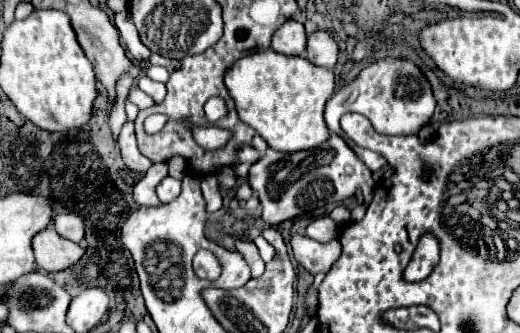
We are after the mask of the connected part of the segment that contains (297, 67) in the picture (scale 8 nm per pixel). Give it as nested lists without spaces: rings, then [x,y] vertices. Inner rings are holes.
[[[273,49],[239,59],[225,75],[241,121],[251,125],[271,149],[295,153],[313,149],[329,139],[323,119],[325,103],[335,91],[335,75],[309,63],[305,57],[285,57]]]

